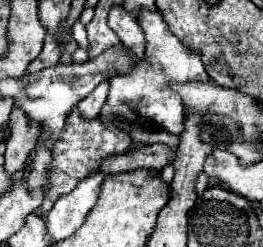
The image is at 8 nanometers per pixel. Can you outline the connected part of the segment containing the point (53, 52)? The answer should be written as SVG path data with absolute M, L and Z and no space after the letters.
M46 35L46 41L44 41L44 49L42 53L30 63L26 75L32 75L34 71L42 71L46 67L54 67L54 63L60 61L60 43L52 37L52 35Z

